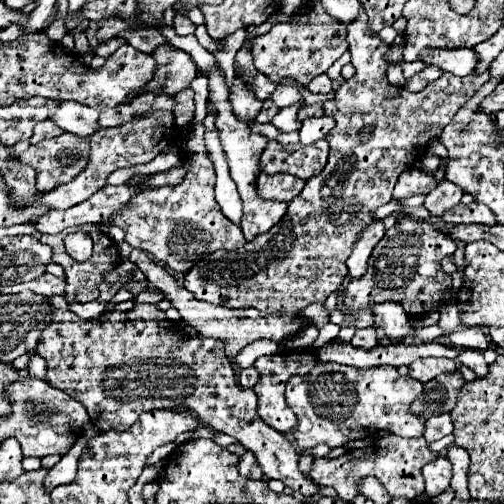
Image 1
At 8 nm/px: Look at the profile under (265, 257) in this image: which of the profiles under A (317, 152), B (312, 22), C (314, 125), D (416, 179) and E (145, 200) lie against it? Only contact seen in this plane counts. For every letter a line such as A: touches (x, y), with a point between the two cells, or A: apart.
A: touches (326, 162)
B: touches (345, 38)
C: touches (333, 123)
D: touches (397, 179)
E: touches (212, 253)

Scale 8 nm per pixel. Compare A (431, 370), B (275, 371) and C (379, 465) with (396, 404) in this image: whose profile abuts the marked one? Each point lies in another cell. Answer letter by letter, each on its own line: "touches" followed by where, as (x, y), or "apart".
A: touches (415, 379)
B: touches (285, 397)
C: touches (405, 437)

